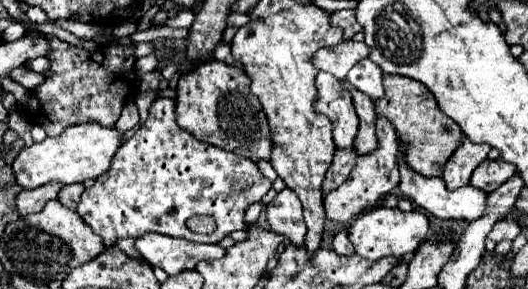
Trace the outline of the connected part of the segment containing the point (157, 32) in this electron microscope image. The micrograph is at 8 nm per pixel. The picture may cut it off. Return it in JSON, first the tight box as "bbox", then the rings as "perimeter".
{"bbox":[131,26,189,43],"perimeter":[[[168,26],[162,28],[150,28],[142,32],[134,32],[131,34],[131,39],[133,43],[139,42],[151,42],[154,39],[164,39],[164,38],[187,38],[189,34],[189,29],[174,29]]]}

